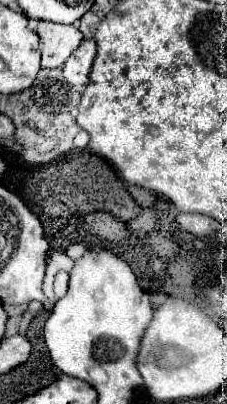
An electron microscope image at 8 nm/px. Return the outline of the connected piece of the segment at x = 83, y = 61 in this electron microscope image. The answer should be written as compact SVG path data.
M94 38L82 40L82 44L70 54L70 58L62 68L66 82L76 88L86 86L94 58L96 58L96 40Z

